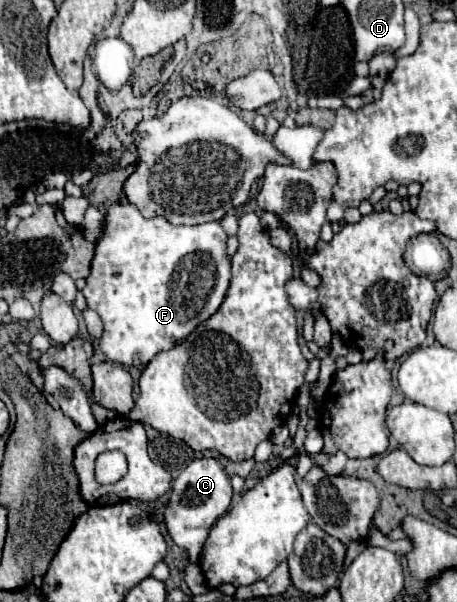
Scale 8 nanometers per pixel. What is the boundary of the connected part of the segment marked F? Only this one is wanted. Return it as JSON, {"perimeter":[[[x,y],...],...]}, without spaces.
{"perimeter":[[[119,200],[117,204],[113,204],[107,214],[105,214],[105,226],[103,226],[103,234],[95,244],[95,254],[91,260],[91,276],[87,278],[87,286],[83,288],[83,296],[87,300],[87,306],[91,310],[95,310],[99,314],[99,318],[103,320],[103,334],[99,338],[99,348],[101,352],[113,360],[119,362],[123,366],[135,366],[135,368],[145,368],[159,352],[171,350],[173,346],[181,344],[201,322],[205,322],[207,318],[211,318],[221,302],[225,300],[225,294],[229,290],[229,278],[231,278],[231,258],[227,254],[227,232],[223,230],[221,222],[205,222],[205,224],[197,224],[197,226],[171,226],[165,218],[157,216],[157,218],[143,218],[141,212],[127,200]]]}

